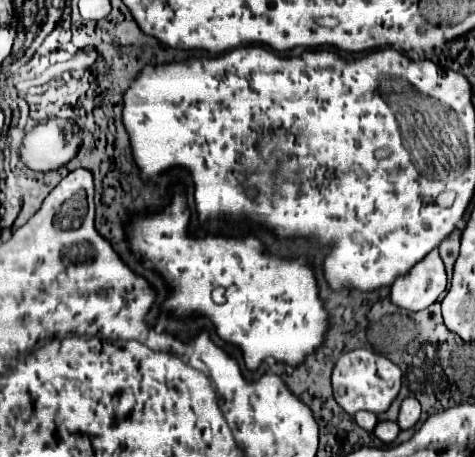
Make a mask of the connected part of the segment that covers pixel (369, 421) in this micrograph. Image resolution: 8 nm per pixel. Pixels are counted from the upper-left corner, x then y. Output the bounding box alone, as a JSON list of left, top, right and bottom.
[354,412,378,432]

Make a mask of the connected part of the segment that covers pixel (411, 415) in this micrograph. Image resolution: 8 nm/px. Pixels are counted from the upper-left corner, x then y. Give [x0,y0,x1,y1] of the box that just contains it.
[398,398,421,430]

